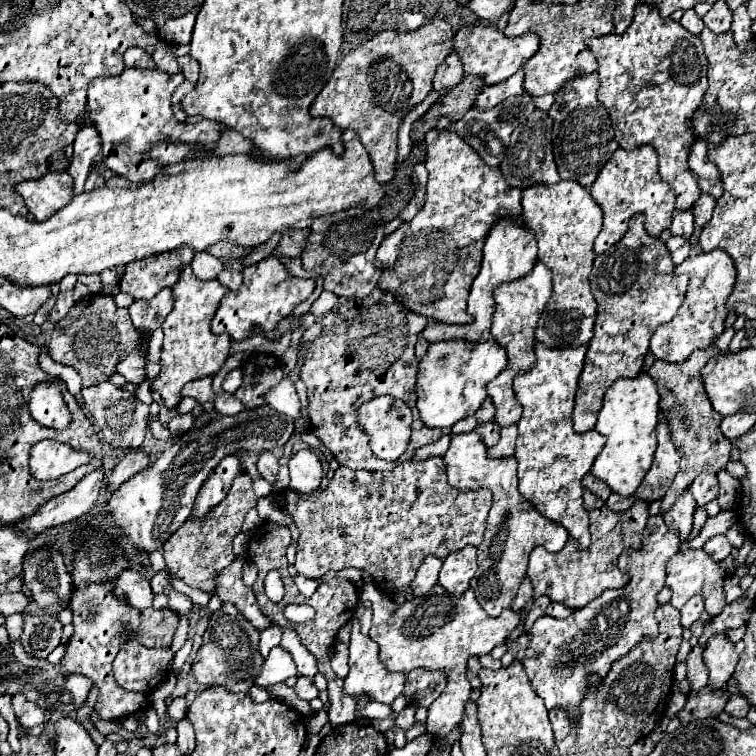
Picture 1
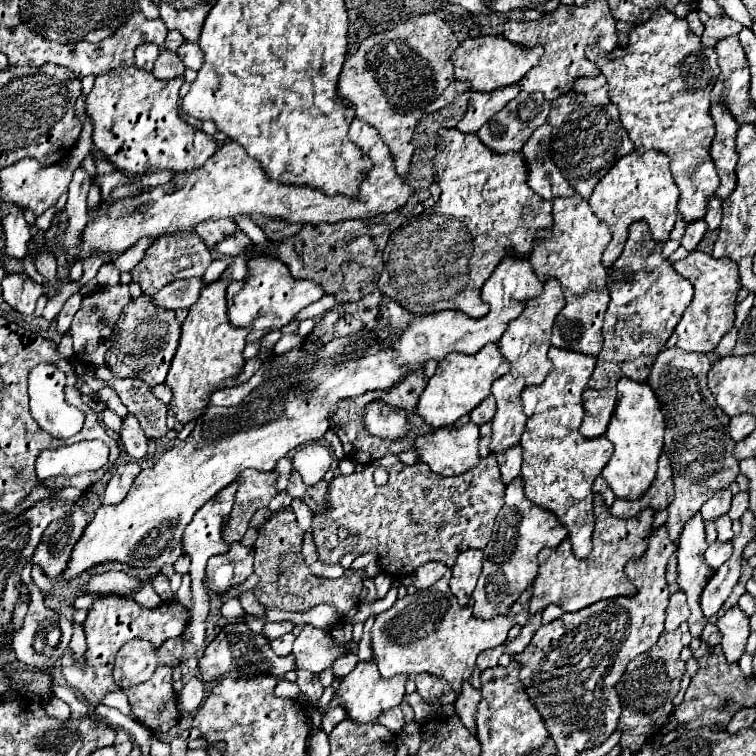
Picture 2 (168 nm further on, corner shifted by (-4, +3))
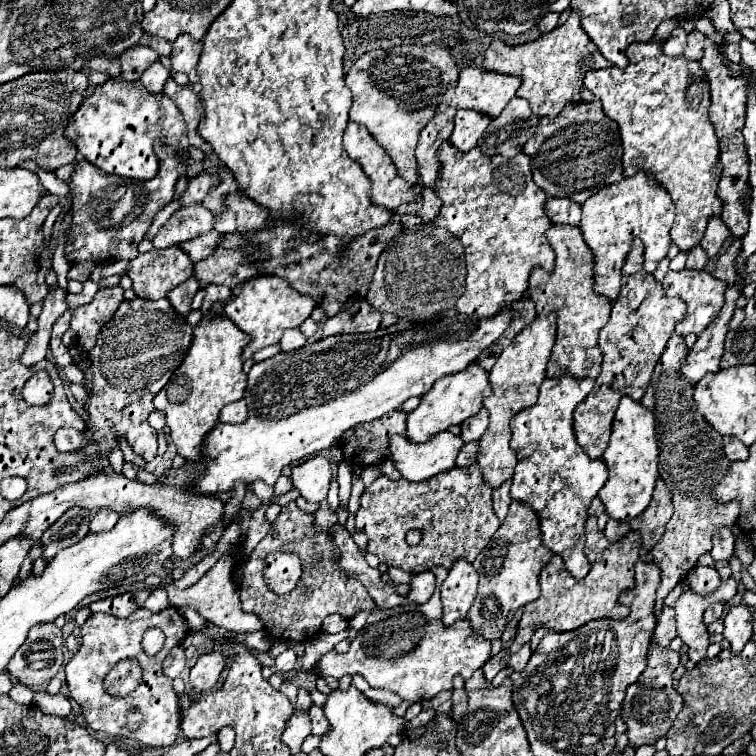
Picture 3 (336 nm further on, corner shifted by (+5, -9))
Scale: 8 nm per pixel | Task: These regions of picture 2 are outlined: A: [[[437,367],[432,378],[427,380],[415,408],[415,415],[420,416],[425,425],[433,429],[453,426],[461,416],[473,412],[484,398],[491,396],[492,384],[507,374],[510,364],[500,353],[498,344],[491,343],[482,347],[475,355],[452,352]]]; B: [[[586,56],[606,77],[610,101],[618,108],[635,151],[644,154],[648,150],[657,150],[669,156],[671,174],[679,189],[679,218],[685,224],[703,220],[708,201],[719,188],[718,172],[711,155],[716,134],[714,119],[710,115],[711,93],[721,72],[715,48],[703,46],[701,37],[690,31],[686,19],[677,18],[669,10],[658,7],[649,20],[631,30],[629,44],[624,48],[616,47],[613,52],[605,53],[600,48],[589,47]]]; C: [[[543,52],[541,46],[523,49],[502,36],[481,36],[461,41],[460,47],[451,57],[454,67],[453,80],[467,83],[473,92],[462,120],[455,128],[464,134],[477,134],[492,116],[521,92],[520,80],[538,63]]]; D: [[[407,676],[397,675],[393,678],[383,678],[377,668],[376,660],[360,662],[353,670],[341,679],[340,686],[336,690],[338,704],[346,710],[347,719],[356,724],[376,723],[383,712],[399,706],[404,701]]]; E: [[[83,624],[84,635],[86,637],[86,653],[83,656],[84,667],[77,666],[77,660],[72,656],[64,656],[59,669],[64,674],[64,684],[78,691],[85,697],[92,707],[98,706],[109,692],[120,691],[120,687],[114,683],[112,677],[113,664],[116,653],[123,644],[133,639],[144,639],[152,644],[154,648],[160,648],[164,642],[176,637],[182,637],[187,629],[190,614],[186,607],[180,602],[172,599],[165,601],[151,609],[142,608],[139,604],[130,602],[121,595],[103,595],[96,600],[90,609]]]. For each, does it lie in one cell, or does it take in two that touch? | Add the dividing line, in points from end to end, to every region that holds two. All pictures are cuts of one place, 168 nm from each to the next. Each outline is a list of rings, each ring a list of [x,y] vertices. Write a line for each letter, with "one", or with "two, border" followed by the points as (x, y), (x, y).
A: one
B: one
C: two, border (518, 83), (516, 82), (493, 91), (473, 91)
D: one
E: one

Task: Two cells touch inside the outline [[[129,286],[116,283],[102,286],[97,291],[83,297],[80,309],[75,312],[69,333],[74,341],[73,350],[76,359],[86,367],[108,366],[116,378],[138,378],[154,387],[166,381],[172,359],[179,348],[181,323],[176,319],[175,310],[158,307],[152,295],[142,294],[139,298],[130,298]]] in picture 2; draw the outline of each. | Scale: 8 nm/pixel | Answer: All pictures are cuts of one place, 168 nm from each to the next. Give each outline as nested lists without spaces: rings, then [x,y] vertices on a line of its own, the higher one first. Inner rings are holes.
[[[116,283],[102,286],[97,291],[83,297],[80,309],[75,312],[69,333],[74,341],[73,350],[76,359],[86,367],[101,367],[105,365],[105,355],[112,347],[112,330],[124,307],[132,302],[129,286]]]
[[[142,294],[120,313],[112,330],[112,347],[106,352],[105,366],[116,378],[138,378],[154,387],[166,381],[180,338],[181,323],[176,319],[175,310],[158,307],[152,295]]]

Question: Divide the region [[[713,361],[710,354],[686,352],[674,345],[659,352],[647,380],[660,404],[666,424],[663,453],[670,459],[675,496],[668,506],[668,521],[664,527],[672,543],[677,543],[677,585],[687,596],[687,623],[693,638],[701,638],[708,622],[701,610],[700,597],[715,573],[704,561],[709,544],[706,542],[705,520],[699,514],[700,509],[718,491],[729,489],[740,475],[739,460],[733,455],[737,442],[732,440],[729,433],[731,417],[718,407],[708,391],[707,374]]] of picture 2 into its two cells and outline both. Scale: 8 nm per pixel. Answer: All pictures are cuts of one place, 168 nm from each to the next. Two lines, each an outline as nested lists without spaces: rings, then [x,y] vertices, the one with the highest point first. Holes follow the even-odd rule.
[[[674,345],[659,352],[647,380],[666,424],[663,453],[670,459],[675,496],[668,506],[668,521],[664,527],[672,543],[679,541],[684,525],[700,513],[705,501],[718,491],[729,489],[740,475],[739,460],[733,455],[737,442],[729,433],[731,417],[718,407],[708,391],[707,374],[713,361],[710,354],[686,352]]]
[[[701,514],[691,517],[689,522],[684,525],[684,530],[680,535],[679,541],[677,541],[676,556],[678,560],[678,579],[677,585],[680,586],[680,590],[687,596],[687,604],[689,607],[689,617],[687,623],[690,627],[689,633],[693,638],[701,638],[703,628],[706,627],[708,619],[704,616],[700,606],[700,597],[708,584],[714,576],[715,570],[709,568],[708,564],[704,561],[704,553],[708,549],[705,533],[705,520],[703,520]]]

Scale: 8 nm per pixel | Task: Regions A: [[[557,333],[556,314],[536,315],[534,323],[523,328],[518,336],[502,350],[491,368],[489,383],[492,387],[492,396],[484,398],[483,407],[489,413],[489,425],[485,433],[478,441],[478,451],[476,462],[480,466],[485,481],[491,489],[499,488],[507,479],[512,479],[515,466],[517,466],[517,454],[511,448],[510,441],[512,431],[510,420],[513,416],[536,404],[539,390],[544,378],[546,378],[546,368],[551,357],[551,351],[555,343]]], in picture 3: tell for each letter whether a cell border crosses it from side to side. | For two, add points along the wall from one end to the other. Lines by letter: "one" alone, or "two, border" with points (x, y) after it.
A: one

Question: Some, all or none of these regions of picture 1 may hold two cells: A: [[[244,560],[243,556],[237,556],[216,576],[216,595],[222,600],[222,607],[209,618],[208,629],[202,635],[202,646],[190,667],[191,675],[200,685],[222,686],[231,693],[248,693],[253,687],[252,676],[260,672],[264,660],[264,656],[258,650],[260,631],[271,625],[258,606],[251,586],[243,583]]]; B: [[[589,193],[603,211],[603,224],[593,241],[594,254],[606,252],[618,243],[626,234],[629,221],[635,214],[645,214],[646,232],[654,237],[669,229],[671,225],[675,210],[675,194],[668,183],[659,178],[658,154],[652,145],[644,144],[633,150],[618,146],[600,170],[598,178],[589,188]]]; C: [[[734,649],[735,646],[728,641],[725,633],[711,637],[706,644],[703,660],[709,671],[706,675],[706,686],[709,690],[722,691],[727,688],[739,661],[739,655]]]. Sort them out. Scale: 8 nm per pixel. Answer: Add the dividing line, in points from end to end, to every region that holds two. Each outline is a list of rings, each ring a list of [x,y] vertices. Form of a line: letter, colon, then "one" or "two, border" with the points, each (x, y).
A: two, border (222, 602), (230, 602), (259, 631)
B: one
C: one

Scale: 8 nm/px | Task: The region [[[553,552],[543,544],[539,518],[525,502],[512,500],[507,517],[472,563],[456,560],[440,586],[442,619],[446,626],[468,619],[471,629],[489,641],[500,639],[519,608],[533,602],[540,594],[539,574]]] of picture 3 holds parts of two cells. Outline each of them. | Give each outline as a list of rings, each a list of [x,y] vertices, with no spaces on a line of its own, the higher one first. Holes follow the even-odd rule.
[[[512,500],[507,517],[472,562],[478,574],[478,593],[467,612],[471,629],[489,641],[500,639],[519,608],[533,602],[540,594],[539,574],[553,552],[543,544],[539,518],[525,502]]]
[[[456,560],[440,587],[442,619],[445,625],[452,626],[458,620],[466,619],[478,593],[478,574],[472,563]]]

